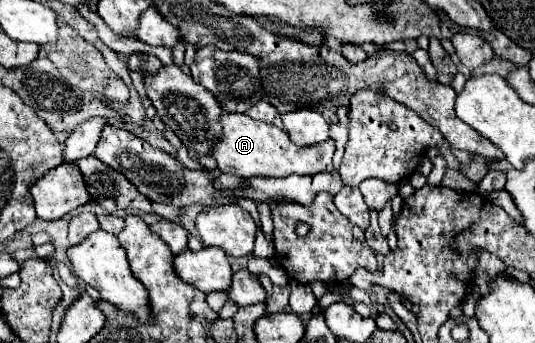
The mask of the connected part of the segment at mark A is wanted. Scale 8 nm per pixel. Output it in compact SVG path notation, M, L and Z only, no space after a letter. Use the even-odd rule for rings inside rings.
M224 113L222 125L224 125L224 133L220 137L220 143L214 147L212 155L216 157L218 167L224 173L232 173L248 179L248 177L288 177L292 173L314 175L322 171L326 173L334 171L332 167L332 155L336 151L334 139L326 139L324 143L310 147L298 147L296 143L292 143L292 139L284 129L236 113Z

